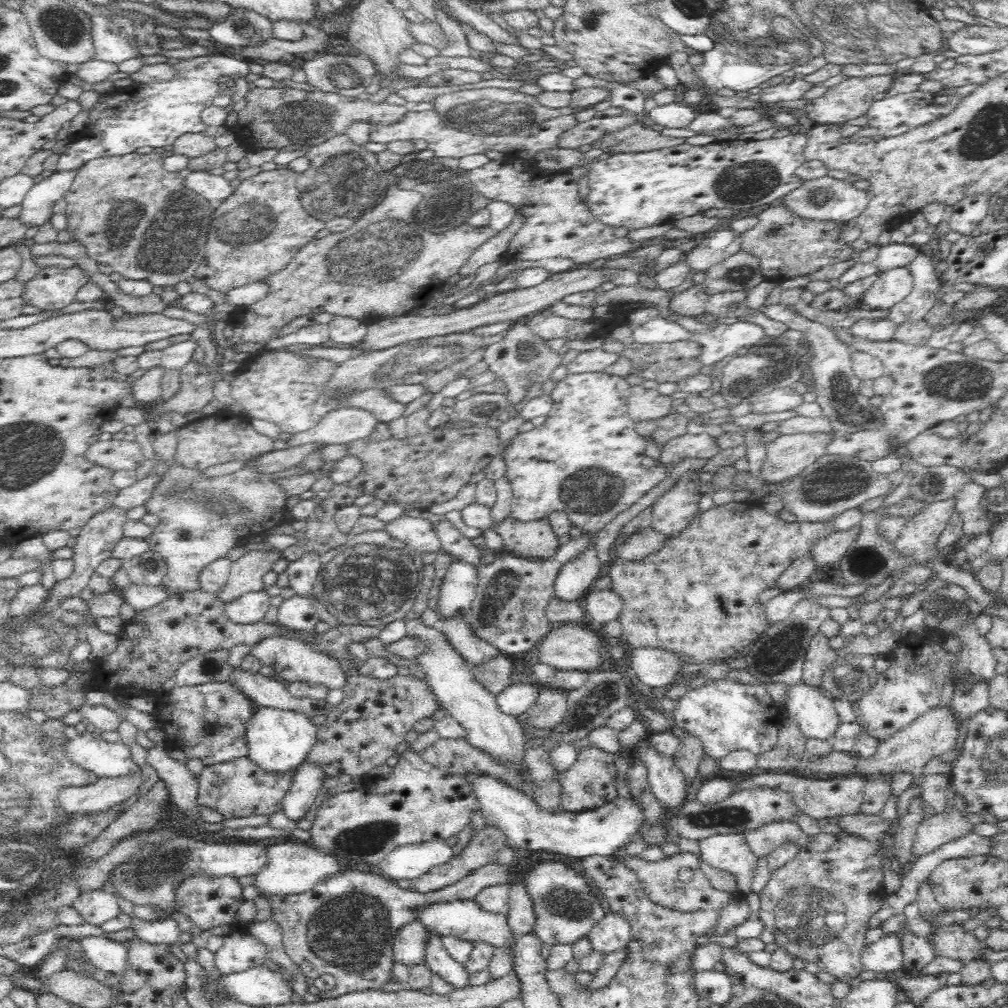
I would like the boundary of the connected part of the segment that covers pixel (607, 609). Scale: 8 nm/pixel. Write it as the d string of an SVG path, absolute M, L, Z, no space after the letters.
M591 589L583 595L581 603L585 612L600 626L610 620L616 620L623 607L622 599L610 589Z

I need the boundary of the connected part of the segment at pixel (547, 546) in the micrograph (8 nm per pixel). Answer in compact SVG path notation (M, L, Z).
M510 516L502 521L500 525L492 527L502 538L502 548L496 551L496 555L510 553L541 560L551 557L560 546L559 537L551 530L548 518L522 523Z

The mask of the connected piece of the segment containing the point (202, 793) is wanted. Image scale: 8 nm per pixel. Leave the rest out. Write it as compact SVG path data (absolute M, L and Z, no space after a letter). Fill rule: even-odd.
M247 757L214 764L205 767L198 777L197 805L215 810L224 818L248 818L258 814L271 816L280 809L296 772L296 769L284 773L265 772Z

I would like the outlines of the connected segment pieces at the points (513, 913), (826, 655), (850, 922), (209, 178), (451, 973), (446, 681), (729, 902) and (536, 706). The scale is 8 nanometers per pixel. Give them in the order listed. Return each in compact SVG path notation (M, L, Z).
M512 884L507 900L507 923L512 934L519 938L532 933L535 928L536 914L527 888L522 884Z
M819 630L814 633L805 654L801 682L813 687L820 687L821 678L826 669L840 659L837 651L830 647L828 637Z
M822 832L811 835L811 842L808 843L806 847L801 848L794 860L790 860L788 864L784 864L784 867L776 870L776 872L772 873L769 877L766 886L759 894L760 908L758 917L764 923L764 928L774 934L774 942L778 944L780 948L788 951L795 958L801 958L804 962L814 962L819 970L827 972L830 976L833 976L835 980L850 982L853 978L858 977L864 969L861 963L861 954L863 948L866 946L864 936L866 936L866 932L870 930L868 923L870 923L871 916L880 910L883 900L888 895L882 887L884 872L881 860L873 843L862 837L849 835L844 832L838 834Z
M190 171L184 180L184 188L189 193L204 196L212 204L224 202L235 190L235 183L224 179L222 175L212 175L208 171Z
M431 933L425 946L424 964L433 974L449 982L455 989L467 986L469 974L463 964L456 962L441 943L441 935Z
M420 618L405 621L405 627L408 636L418 636L420 640L427 641L427 651L416 656L416 664L420 664L425 681L437 702L465 729L467 742L477 751L493 756L493 760L501 764L502 768L512 770L517 780L529 778L524 761L526 737L517 717L500 711L494 694L476 681L468 663L438 627L428 627Z
M680 851L659 862L646 862L646 860L641 860L639 856L632 857L627 854L615 858L623 862L629 870L636 874L642 888L652 902L678 912L716 911L718 918L716 918L716 923L711 931L713 934L730 934L730 930L734 930L739 924L749 919L750 909L746 898L744 899L738 894L722 892L712 887L712 884L701 870L701 860L697 855Z
M541 688L536 702L528 708L526 714L530 723L537 729L551 729L556 727L566 716L567 695L561 690Z

